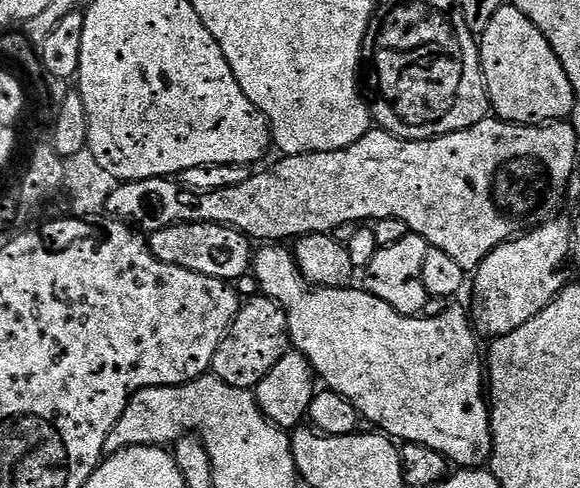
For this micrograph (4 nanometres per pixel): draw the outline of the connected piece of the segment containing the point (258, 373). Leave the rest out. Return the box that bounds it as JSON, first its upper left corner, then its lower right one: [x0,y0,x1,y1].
[213,294,291,390]

